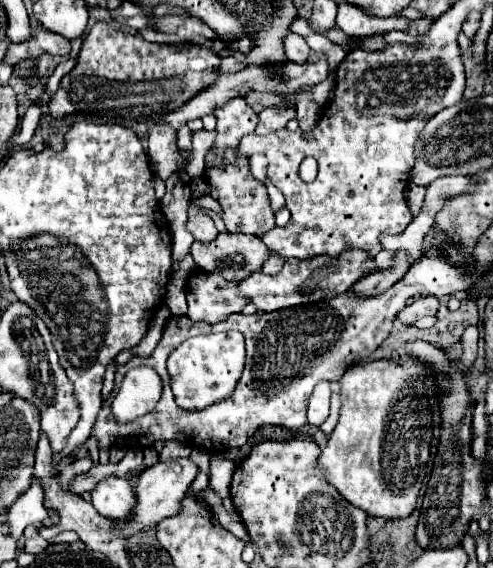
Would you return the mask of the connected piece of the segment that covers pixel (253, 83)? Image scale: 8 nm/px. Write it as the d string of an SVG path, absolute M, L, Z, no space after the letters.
M311 52L308 60L318 61L305 63L304 65L299 65L291 61L287 61L284 66L277 66L275 64L262 64L259 66L248 65L245 66L241 72L235 72L235 74L221 74L219 80L215 82L215 86L211 86L211 90L207 88L205 94L199 92L199 94L193 98L193 102L189 100L185 106L181 106L181 110L167 114L167 116L165 116L165 122L171 124L173 128L181 128L181 126L185 126L189 120L195 120L195 118L201 118L201 116L205 116L205 114L211 114L211 110L215 110L217 106L223 106L223 102L231 100L233 96L237 96L237 94L239 94L239 96L245 96L245 94L251 92L251 90L285 95L294 93L302 86L305 86L305 84L319 84L319 82L323 82L329 73L325 54L323 52Z

